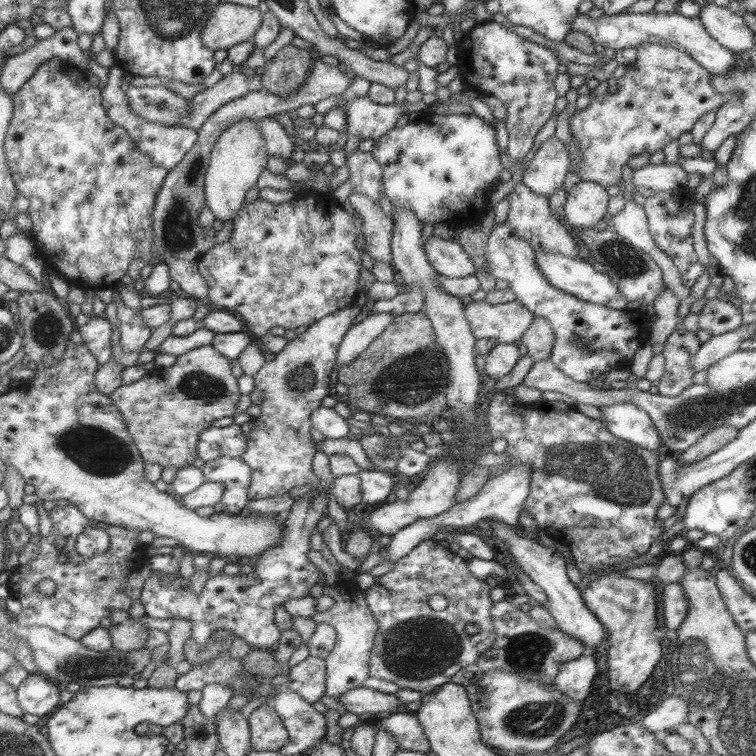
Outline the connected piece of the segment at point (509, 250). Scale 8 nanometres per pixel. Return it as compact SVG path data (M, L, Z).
M503 222L495 226L488 233L486 246L484 247L483 259L485 259L484 270L496 281L506 282L510 292L515 296L516 302L530 310L534 316L539 316L549 322L554 336L554 346L549 356L550 362L575 382L588 382L597 380L599 374L610 369L627 368L633 359L633 354L639 348L639 324L635 322L635 314L622 310L611 309L600 304L593 304L583 300L578 300L575 296L560 292L550 286L545 276L538 270L534 251L512 232L512 229Z

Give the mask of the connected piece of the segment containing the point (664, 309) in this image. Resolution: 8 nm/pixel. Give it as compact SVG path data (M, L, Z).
M664 286L662 294L653 302L655 321L650 326L649 345L664 344L670 332L675 330L677 323L681 322L677 316L679 302Z

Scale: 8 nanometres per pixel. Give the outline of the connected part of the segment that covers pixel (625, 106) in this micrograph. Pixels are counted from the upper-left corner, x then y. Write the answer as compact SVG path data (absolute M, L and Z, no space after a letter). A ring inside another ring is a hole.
M641 43L635 50L635 60L629 64L625 74L616 80L612 92L607 90L606 81L599 82L599 85L591 90L588 105L584 109L576 109L568 118L569 131L580 151L579 160L572 158L571 164L581 181L591 181L603 188L612 184L617 186L621 179L621 166L627 164L631 156L643 152L651 155L661 150L667 142L689 131L701 115L715 112L725 101L725 96L715 92L711 86L710 74L687 53L655 43Z

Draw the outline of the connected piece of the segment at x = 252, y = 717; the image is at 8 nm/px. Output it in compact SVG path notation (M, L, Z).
M266 703L249 714L247 723L252 750L276 752L288 741L279 716Z

